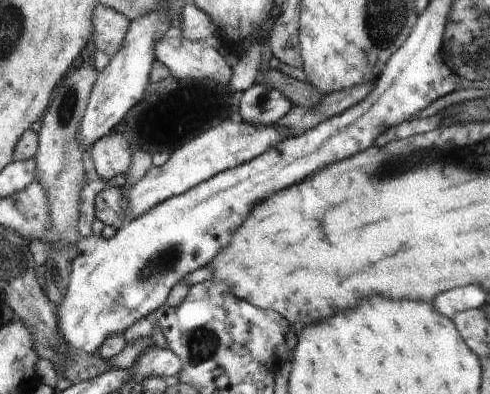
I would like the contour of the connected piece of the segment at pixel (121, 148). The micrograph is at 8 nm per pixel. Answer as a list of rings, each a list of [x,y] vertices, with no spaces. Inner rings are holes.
[[[116,130],[98,141],[93,148],[93,158],[100,178],[114,180],[116,176],[129,171],[133,161],[130,142]]]

